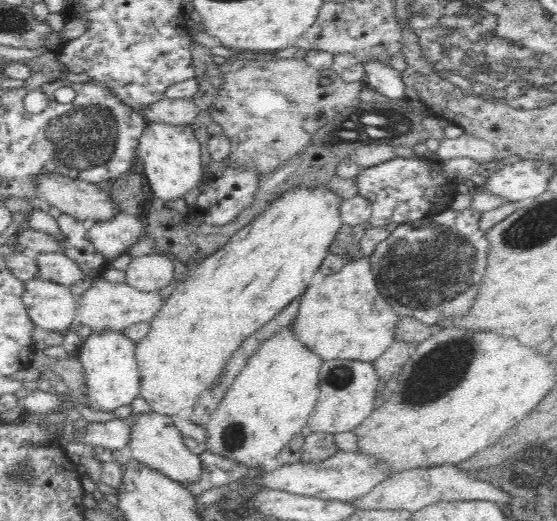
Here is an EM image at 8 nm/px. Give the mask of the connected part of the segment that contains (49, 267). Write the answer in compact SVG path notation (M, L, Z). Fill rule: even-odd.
M62 251L57 253L30 252L30 254L37 262L41 278L60 283L65 287L83 283L85 272L77 266L77 262L69 259Z

